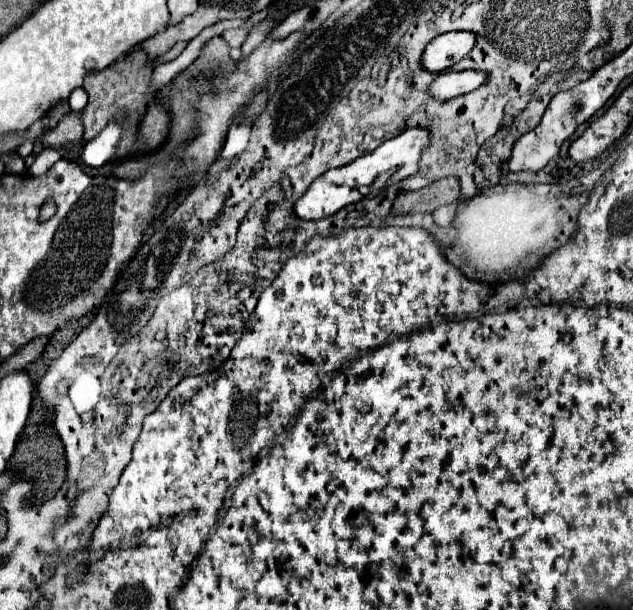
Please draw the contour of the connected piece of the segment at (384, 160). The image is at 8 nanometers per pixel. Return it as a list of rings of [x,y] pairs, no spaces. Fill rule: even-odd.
[[[409,128],[403,134],[391,138],[389,142],[383,142],[373,152],[369,152],[369,154],[353,160],[351,164],[339,166],[339,168],[333,168],[333,170],[327,170],[295,202],[295,214],[301,220],[319,220],[319,218],[327,218],[327,216],[335,214],[337,210],[341,210],[347,204],[359,202],[361,200],[359,186],[371,186],[381,172],[399,170],[399,168],[405,168],[405,164],[413,164],[413,168],[417,168],[417,162],[421,158],[421,152],[427,146],[429,146],[429,132],[423,130],[423,128]]]

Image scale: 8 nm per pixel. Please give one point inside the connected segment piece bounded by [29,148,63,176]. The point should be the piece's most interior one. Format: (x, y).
(47, 158)

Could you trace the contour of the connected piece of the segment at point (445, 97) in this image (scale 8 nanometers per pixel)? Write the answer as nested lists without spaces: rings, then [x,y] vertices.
[[[447,72],[437,76],[431,86],[429,86],[429,94],[439,100],[439,102],[449,102],[457,96],[463,96],[475,88],[479,88],[485,82],[485,74],[483,72]]]

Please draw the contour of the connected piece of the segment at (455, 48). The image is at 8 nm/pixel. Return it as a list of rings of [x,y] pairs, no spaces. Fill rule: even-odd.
[[[449,32],[431,40],[421,56],[421,66],[433,74],[445,72],[453,64],[457,64],[475,44],[475,36],[471,32]]]

